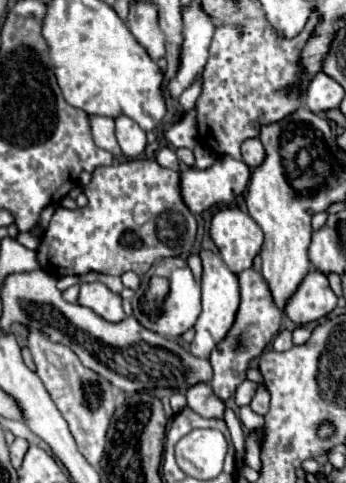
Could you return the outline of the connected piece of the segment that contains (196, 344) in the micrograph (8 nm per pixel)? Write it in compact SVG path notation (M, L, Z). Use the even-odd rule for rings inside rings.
M210 250L200 252L202 264L204 264L204 276L202 276L202 314L194 326L196 336L190 342L190 354L198 358L208 358L210 352L216 348L218 342L222 342L228 334L228 330L234 324L238 304L240 304L240 292L238 292L238 280L236 276L226 268L222 258Z

